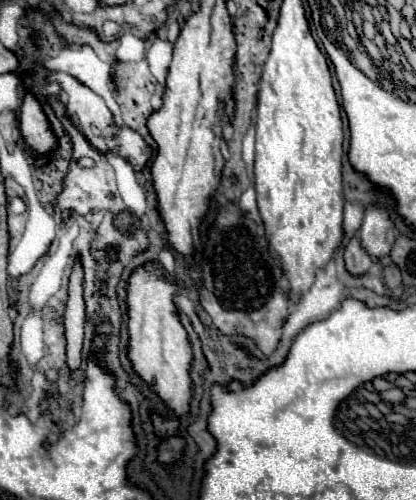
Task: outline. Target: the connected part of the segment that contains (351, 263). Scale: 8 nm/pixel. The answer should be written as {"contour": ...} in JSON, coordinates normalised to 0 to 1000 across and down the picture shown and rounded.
{"contour":[[[849,476],[834,488],[834,500],[829,500],[829,536],[834,536],[834,544],[849,548],[849,552],[873,552],[873,548],[887,544],[892,528],[897,528],[897,516],[887,508],[877,508],[863,480]]]}

